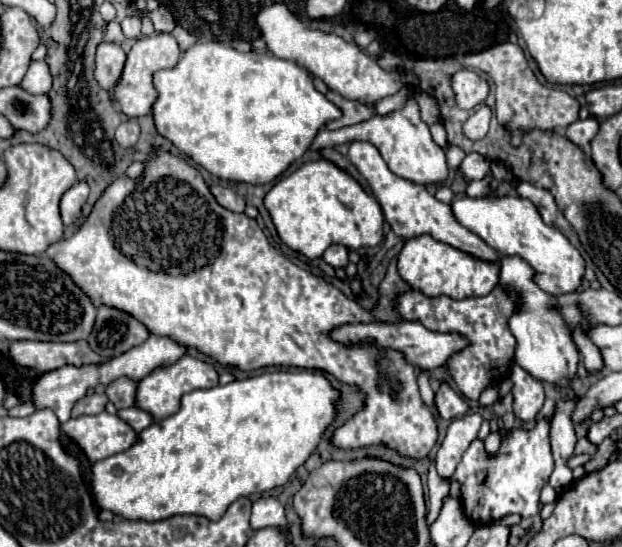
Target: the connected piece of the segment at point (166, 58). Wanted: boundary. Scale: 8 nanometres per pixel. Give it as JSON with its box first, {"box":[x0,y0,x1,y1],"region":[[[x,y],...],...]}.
{"box":[110,34,180,118],"region":[[[152,34],[142,36],[134,42],[132,50],[128,52],[124,70],[116,86],[110,90],[110,98],[114,104],[118,104],[120,112],[128,118],[140,118],[152,112],[152,100],[156,100],[156,88],[152,88],[152,72],[160,68],[172,68],[176,66],[176,60],[180,58],[178,42],[170,34]]]}

